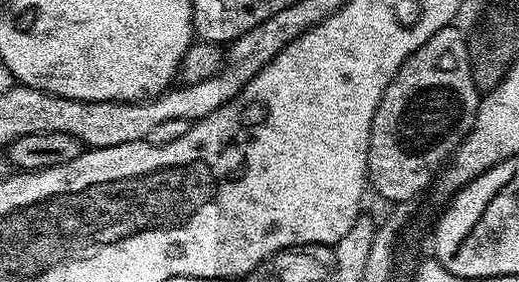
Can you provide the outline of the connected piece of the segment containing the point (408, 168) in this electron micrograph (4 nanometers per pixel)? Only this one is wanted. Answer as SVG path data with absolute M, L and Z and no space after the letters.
M453 24L443 27L423 48L416 50L399 68L391 84L387 84L379 100L369 137L367 182L374 194L393 201L419 199L432 182L434 185L439 167L456 154L475 124L482 95L471 76L466 35L455 27Z

